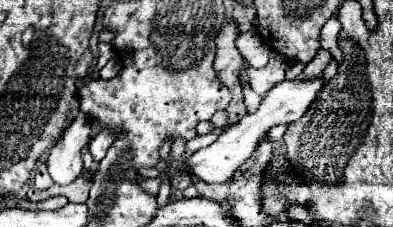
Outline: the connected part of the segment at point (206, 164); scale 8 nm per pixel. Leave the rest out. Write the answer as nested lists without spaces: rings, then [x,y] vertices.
[[[314,77],[314,79],[294,79],[294,81],[282,81],[278,83],[260,103],[260,109],[252,115],[244,115],[244,119],[240,119],[240,123],[236,123],[236,127],[228,127],[226,133],[222,133],[214,143],[207,147],[201,148],[188,159],[182,161],[182,167],[186,165],[186,173],[194,175],[196,179],[204,181],[204,183],[226,183],[228,179],[232,179],[234,169],[240,167],[240,163],[244,163],[244,159],[248,159],[252,155],[252,151],[256,149],[256,145],[260,143],[260,139],[268,133],[268,129],[272,125],[280,125],[280,123],[292,123],[298,121],[310,107],[310,103],[316,99],[316,95],[320,93],[320,89],[326,85],[324,77]]]

